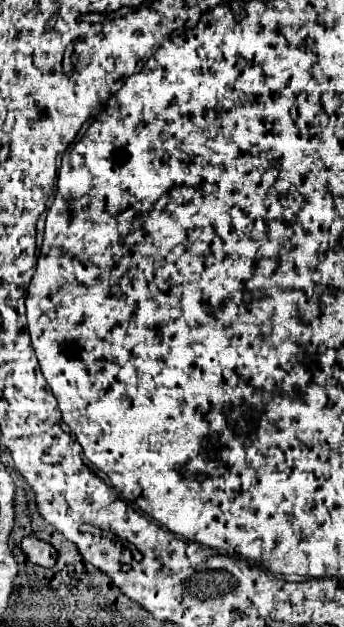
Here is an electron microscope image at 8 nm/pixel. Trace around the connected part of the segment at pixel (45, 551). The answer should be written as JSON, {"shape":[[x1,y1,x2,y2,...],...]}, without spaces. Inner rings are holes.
{"shape":[[34,535,22,539,22,551,26,553,26,557,32,563,36,563,40,567,54,567,56,559,58,559,56,549,50,543,44,543,38,537,34,537]]}

